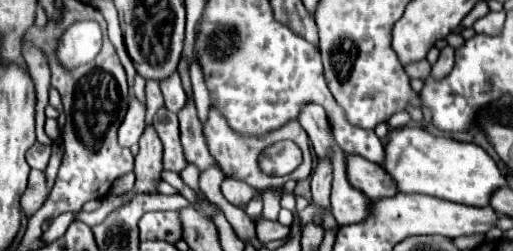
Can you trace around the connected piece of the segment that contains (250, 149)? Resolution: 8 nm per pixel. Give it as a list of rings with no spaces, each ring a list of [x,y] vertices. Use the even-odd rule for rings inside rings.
[[[211,106],[209,108],[209,116],[207,116],[207,120],[203,122],[203,136],[205,136],[205,140],[207,140],[207,146],[209,146],[209,152],[211,152],[211,156],[219,162],[219,166],[223,168],[223,174],[227,174],[227,176],[231,176],[231,178],[235,178],[235,180],[243,180],[243,182],[247,182],[247,184],[283,184],[283,182],[287,182],[287,180],[305,180],[309,174],[311,174],[311,164],[313,164],[313,156],[311,156],[311,150],[309,150],[309,138],[307,138],[307,134],[305,134],[305,130],[299,126],[299,122],[295,122],[295,120],[289,120],[289,124],[285,124],[285,128],[277,128],[277,132],[269,132],[269,136],[237,136],[237,132],[233,132],[231,128],[229,128],[229,124],[225,124],[225,116],[221,116],[221,112],[217,112],[217,108],[215,106]],[[279,140],[293,140],[299,148],[301,148],[301,152],[303,152],[303,162],[301,162],[301,166],[295,170],[295,172],[291,172],[291,174],[287,174],[287,176],[283,176],[283,178],[275,178],[275,176],[267,176],[267,174],[263,174],[261,172],[261,168],[259,168],[259,164],[257,164],[257,158],[259,158],[259,154],[267,148],[267,146],[271,146],[271,144],[275,144],[275,142],[279,142]]]

